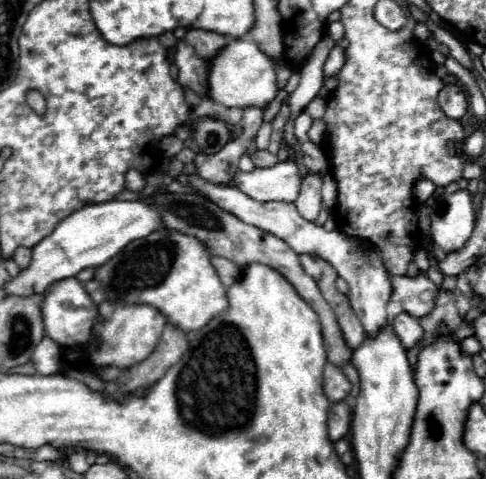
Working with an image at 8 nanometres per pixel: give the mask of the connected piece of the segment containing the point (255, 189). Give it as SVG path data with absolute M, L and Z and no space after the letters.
M282 161L274 167L254 169L250 173L238 171L234 177L240 191L256 201L284 201L294 203L300 193L300 169L296 161Z

